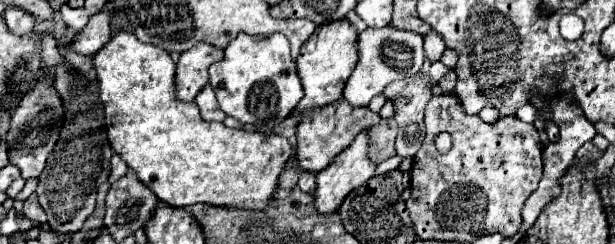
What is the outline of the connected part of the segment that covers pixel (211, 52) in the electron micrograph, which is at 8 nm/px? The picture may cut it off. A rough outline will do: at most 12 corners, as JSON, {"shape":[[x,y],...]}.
{"shape":[[204,42],[182,52],[178,100],[192,102],[224,52]]}

